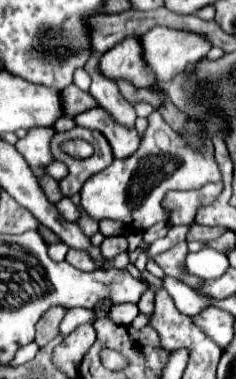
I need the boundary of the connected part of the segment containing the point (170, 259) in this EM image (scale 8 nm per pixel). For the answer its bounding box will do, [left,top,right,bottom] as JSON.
[156,240,204,290]

